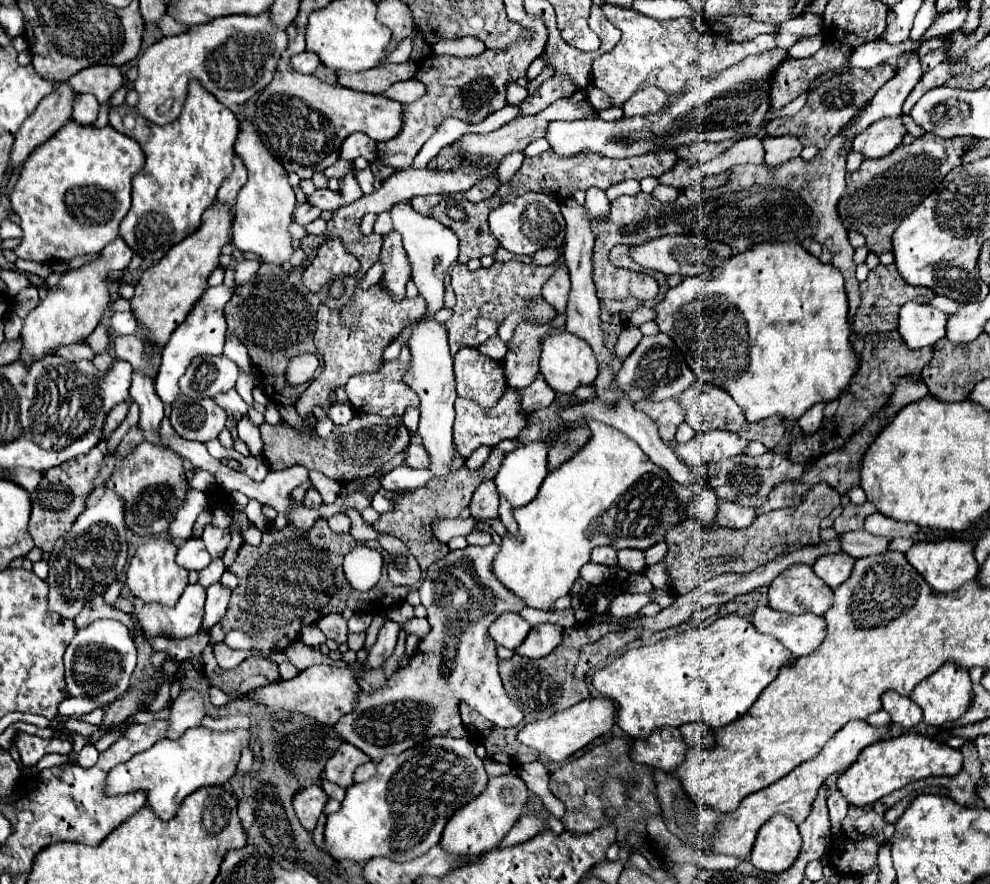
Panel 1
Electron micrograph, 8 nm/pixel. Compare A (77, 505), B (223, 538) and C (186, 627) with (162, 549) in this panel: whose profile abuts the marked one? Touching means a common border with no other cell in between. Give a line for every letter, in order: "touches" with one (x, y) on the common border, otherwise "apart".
A: apart
B: apart
C: touches (165, 603)

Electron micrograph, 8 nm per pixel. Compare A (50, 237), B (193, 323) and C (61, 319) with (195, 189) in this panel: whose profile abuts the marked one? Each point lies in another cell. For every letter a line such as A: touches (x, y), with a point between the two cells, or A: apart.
A: touches (135, 175)
B: apart
C: touches (126, 244)

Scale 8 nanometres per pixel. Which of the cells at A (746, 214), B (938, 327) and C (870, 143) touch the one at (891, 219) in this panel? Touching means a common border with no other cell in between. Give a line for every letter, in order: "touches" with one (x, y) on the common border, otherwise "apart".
A: touches (839, 203)
B: apart
C: touches (885, 155)

